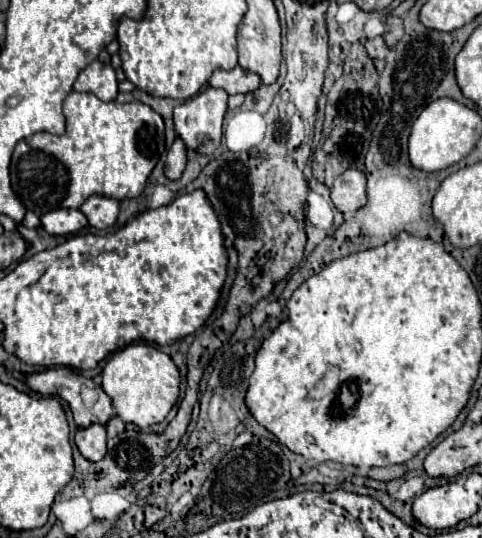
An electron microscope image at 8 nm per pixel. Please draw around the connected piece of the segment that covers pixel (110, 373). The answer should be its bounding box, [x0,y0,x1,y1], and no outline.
[102,344,180,428]

